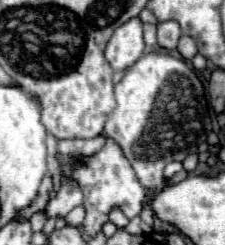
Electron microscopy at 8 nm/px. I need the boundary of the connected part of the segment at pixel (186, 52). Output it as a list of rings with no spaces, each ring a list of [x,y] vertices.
[[[182,36],[180,42],[178,42],[178,52],[182,54],[182,58],[190,60],[198,50],[196,50],[196,44],[194,44],[194,40],[190,36]]]

